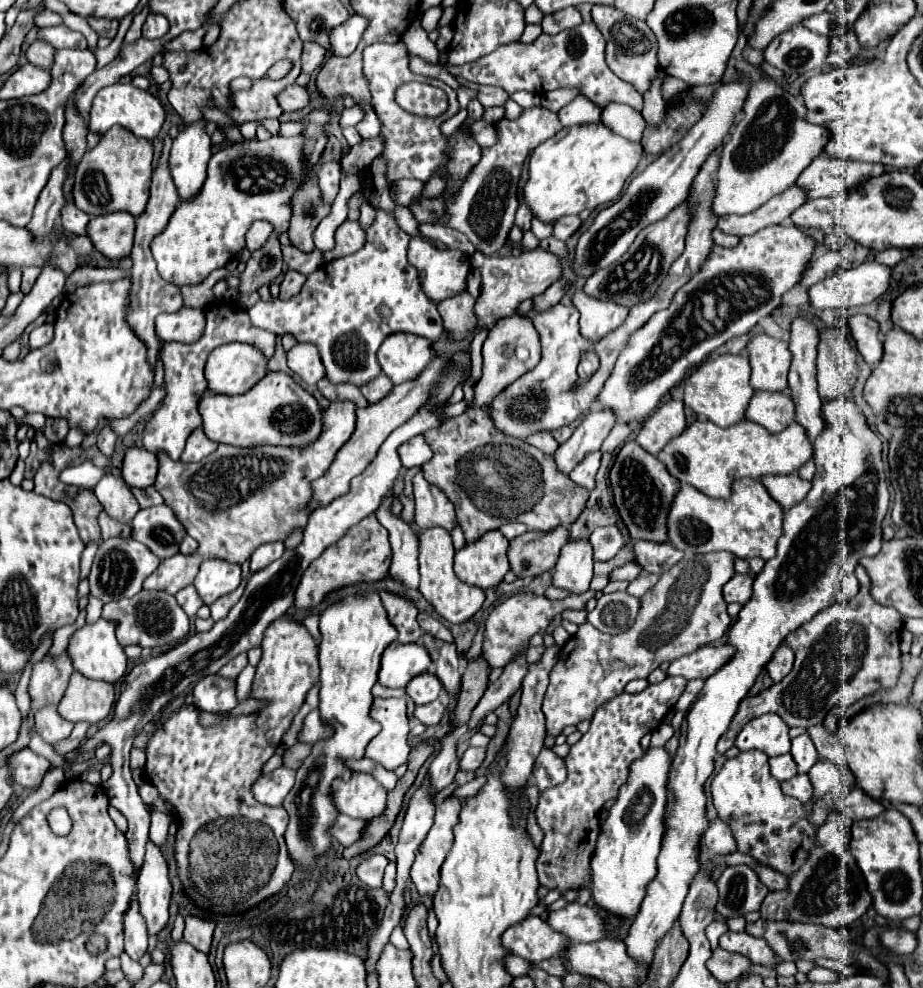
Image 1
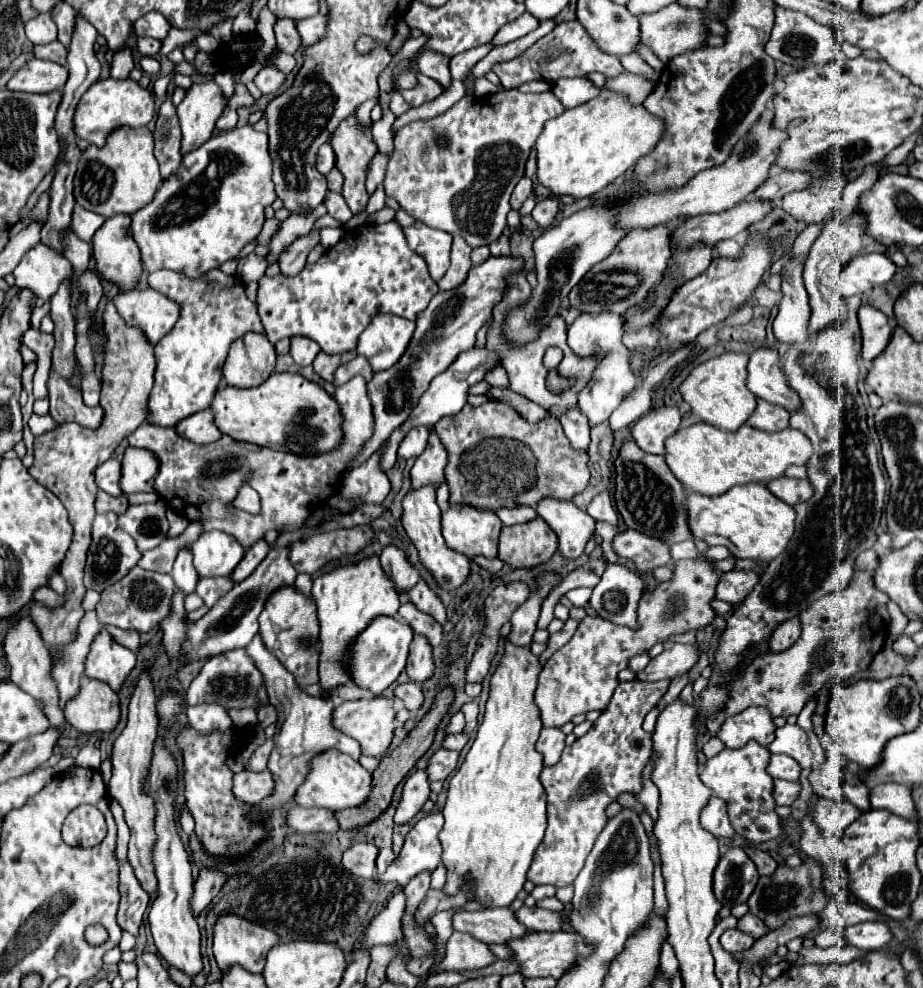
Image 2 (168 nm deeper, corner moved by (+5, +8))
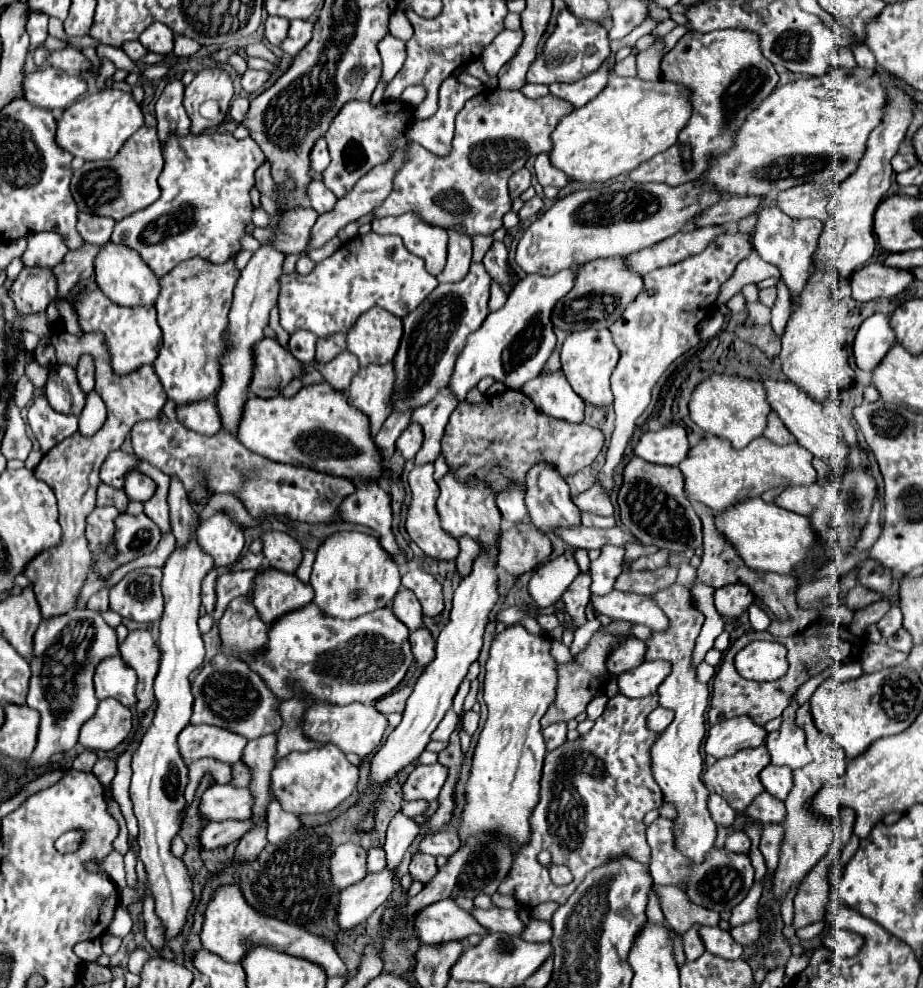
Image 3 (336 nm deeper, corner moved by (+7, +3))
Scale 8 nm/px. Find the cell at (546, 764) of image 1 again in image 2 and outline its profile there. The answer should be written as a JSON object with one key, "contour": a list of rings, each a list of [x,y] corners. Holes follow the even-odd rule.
{"contour":[[[547,727],[541,731],[541,737],[537,741],[537,751],[545,757],[545,767],[555,765],[563,753],[565,747],[565,733],[557,727]]]}

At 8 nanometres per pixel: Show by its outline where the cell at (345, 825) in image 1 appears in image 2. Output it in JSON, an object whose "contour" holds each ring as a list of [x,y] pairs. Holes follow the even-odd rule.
{"contour":[[[293,805],[287,811],[285,825],[291,827],[297,833],[317,833],[317,831],[329,831],[335,833],[339,829],[337,821],[333,821],[333,811],[327,809],[305,809],[299,805]]]}

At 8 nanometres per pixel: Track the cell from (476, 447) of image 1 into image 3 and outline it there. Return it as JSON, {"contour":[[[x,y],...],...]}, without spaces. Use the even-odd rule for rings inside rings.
{"contour":[[[505,390],[497,396],[487,396],[481,404],[457,404],[445,428],[441,446],[449,472],[455,474],[459,482],[467,484],[469,476],[475,476],[479,482],[487,482],[495,494],[501,494],[513,484],[527,490],[527,470],[539,462],[555,466],[563,478],[577,474],[601,452],[603,434],[587,424],[553,420],[541,414],[519,390]]]}

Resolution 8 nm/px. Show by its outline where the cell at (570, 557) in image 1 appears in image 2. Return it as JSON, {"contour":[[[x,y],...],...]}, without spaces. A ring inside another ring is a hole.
{"contour":[[[545,497],[537,503],[539,517],[555,531],[559,553],[565,559],[577,559],[595,531],[595,521],[587,511],[581,511],[573,501]]]}

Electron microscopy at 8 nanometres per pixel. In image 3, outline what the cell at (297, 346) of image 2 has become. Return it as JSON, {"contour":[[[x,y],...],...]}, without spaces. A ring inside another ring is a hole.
{"contour":[[[305,330],[293,332],[291,334],[291,340],[289,340],[289,352],[299,362],[309,364],[315,358],[315,342],[317,342],[317,336],[311,334],[311,332],[305,332]]]}

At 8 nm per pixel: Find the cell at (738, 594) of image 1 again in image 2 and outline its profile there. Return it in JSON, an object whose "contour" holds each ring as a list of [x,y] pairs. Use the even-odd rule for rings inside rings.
{"contour":[[[733,569],[733,571],[721,575],[715,597],[721,601],[727,601],[731,605],[741,605],[743,599],[753,591],[757,581],[759,581],[759,575]]]}

